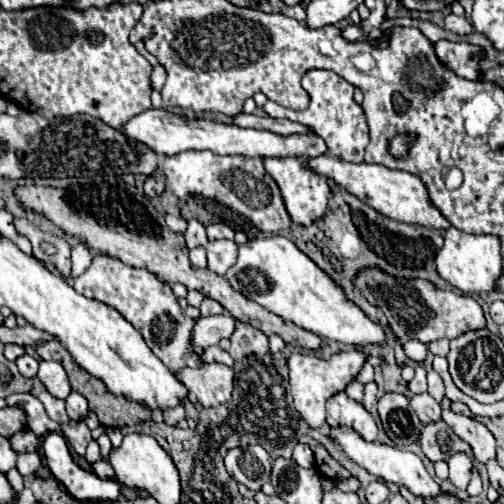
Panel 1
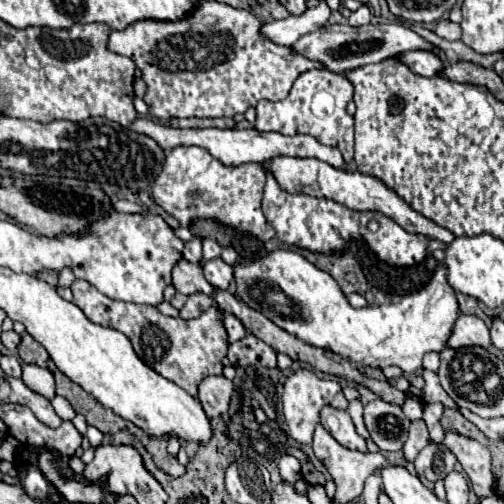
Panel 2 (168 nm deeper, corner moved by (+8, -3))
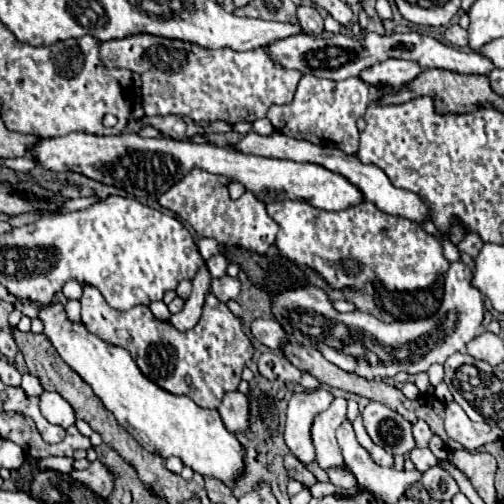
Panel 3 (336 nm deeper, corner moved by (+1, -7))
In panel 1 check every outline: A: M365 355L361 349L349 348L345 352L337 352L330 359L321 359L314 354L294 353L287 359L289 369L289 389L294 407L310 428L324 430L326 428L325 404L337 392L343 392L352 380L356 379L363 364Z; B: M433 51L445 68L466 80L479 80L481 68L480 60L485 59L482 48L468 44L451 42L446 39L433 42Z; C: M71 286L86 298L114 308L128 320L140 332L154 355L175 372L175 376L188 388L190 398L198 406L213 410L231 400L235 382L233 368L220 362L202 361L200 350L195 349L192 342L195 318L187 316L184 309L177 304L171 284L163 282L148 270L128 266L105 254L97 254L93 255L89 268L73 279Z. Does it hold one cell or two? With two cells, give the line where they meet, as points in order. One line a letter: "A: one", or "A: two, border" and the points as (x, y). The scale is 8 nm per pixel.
A: one
B: one
C: two, border (205, 363), (199, 367), (186, 366), (175, 373)

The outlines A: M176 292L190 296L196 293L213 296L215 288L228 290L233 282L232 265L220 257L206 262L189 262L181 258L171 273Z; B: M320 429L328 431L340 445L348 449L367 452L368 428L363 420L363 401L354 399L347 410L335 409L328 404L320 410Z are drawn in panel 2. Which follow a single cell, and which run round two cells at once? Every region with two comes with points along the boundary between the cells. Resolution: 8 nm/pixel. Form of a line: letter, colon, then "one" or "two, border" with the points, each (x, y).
A: two, border (203, 262), (203, 276), (215, 287)
B: two, border (347, 409), (355, 430), (365, 440)

